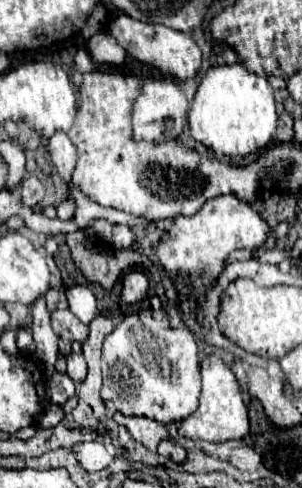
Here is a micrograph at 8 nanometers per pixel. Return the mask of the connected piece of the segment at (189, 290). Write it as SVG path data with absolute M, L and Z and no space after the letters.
M218 195L208 199L204 207L192 217L176 217L174 225L168 231L170 239L160 239L156 247L156 255L166 271L172 275L190 273L192 285L182 289L182 309L188 311L192 305L200 305L204 299L204 291L212 285L212 281L220 275L224 259L234 249L258 249L266 243L270 233L268 223L262 215L248 205L246 201L238 199L236 195Z

